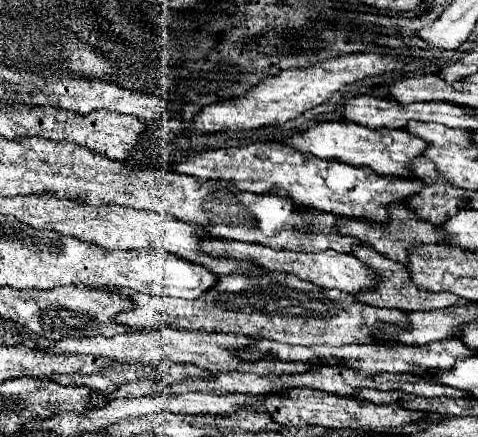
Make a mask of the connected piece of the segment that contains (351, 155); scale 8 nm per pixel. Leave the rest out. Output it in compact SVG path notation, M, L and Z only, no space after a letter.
M323 121L315 123L307 131L295 133L283 141L285 145L297 149L297 151L309 151L321 159L341 159L351 165L365 165L371 167L379 175L397 175L397 177L409 177L409 161L411 157L421 155L421 151L427 147L423 139L413 137L405 133L403 129L367 129L359 127L355 123L347 121Z

